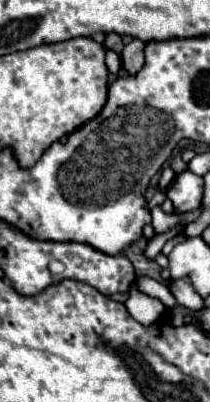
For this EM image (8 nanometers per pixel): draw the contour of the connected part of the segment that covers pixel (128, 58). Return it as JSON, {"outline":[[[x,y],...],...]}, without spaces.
{"outline":[[[134,39],[128,43],[122,51],[122,67],[128,71],[128,75],[136,75],[144,65],[144,45],[140,39]]]}

